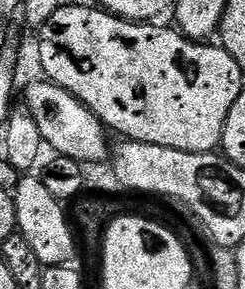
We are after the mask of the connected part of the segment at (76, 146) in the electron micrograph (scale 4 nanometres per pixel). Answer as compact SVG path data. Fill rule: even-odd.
M50 81L42 82L35 83L28 89L25 106L32 117L36 119L40 133L43 135L44 144L48 148L51 146L55 150L56 156L72 159L84 165L103 163L106 159L108 162L108 128L104 127L100 119L80 99L73 97L73 93L61 89L57 84Z

